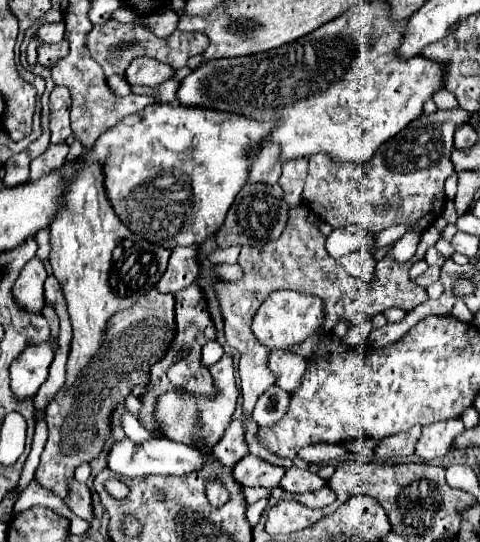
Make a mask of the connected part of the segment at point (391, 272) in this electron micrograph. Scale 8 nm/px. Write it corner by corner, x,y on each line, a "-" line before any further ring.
305,207
291,209
289,223
287,223
287,227
285,227
285,231
281,233
279,239
267,243
265,247
243,247
241,249
239,265
245,271
241,281
235,281
235,283
221,281
221,283
215,285
217,297
219,297
219,303
221,303
221,311
223,311
223,319
225,319
227,343
241,353
239,377
241,377
241,395
243,395
243,415
239,419
231,421
223,439
213,447
213,457
229,469
233,469
233,465
249,453
249,445
245,441
245,419
251,417
251,411
253,411
259,395
263,395
269,387
275,385
275,375
271,373
271,369
267,369
267,353
271,353
271,351
265,345
261,345
251,331
251,321
253,321
259,305
265,301
267,295
271,295
277,289
295,289
295,291
311,293
311,295
317,295
319,299
323,299
323,303
325,303
325,325
317,333
307,337
307,341
287,349
289,353
301,355
305,359
313,353
315,345
319,345
319,337
323,337
327,331
331,333
333,327
341,321
349,321
349,325
361,325
367,319
375,317
377,313
383,313
389,307
413,311
417,305
427,301
427,291
421,285
411,281
409,267
415,261
423,259
429,245
437,243
437,239
443,233
441,229
431,225
431,229
427,229
421,235
417,253
407,263
399,265
391,257
381,259
381,265
377,265
377,269
375,269
373,281
365,283
361,279
355,279
355,277
347,275
337,265
337,261
325,251
325,237
319,233
319,229
315,225
307,223
307,213
309,211

